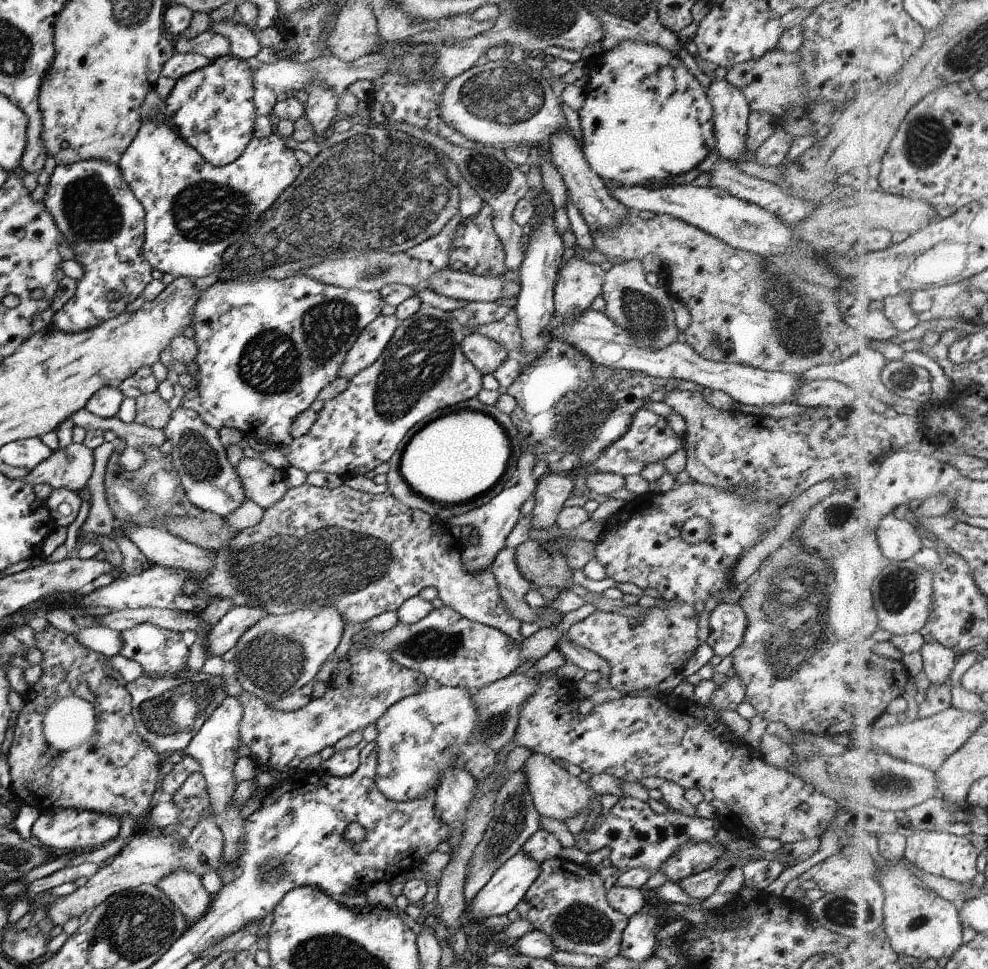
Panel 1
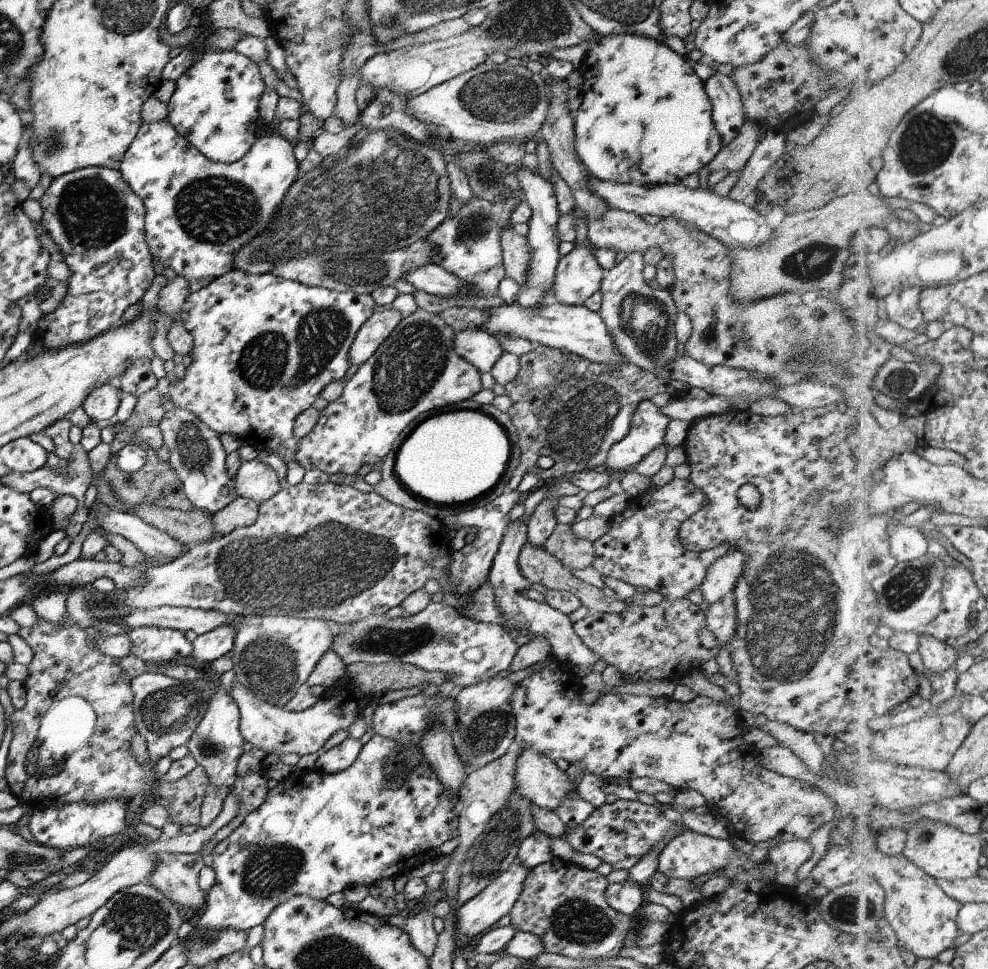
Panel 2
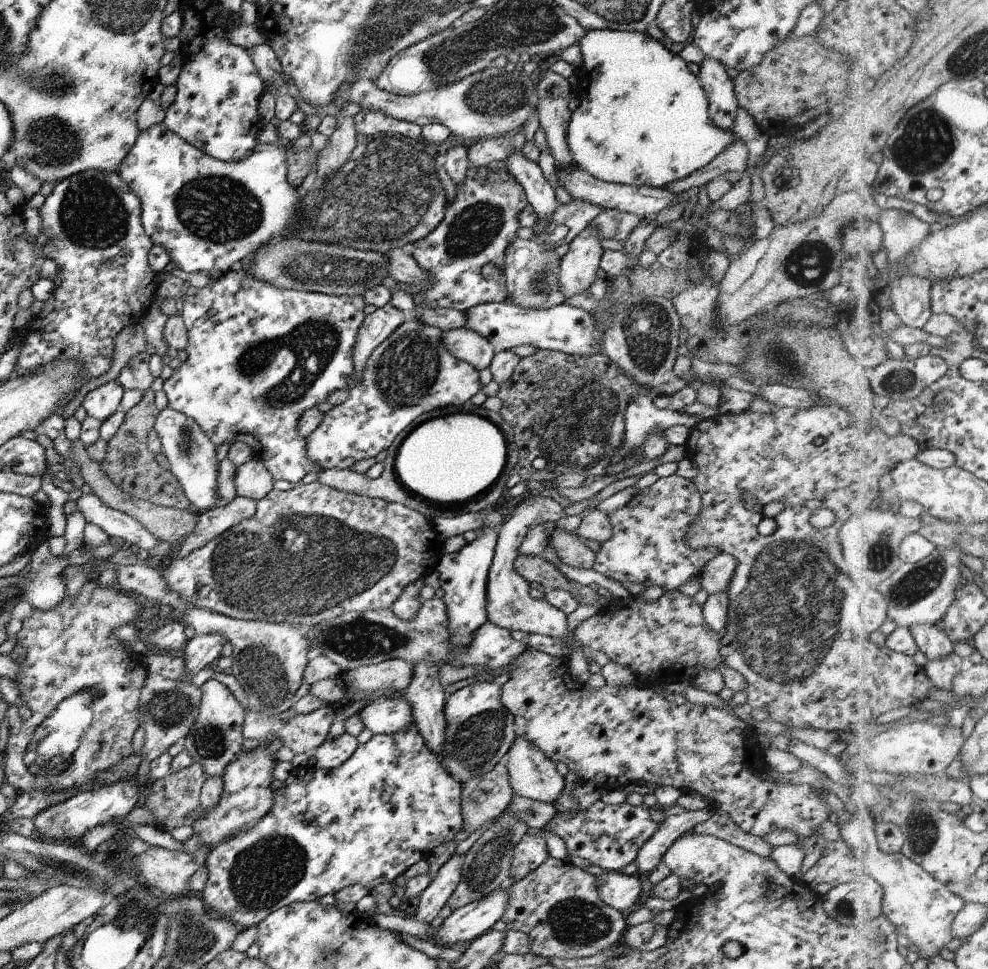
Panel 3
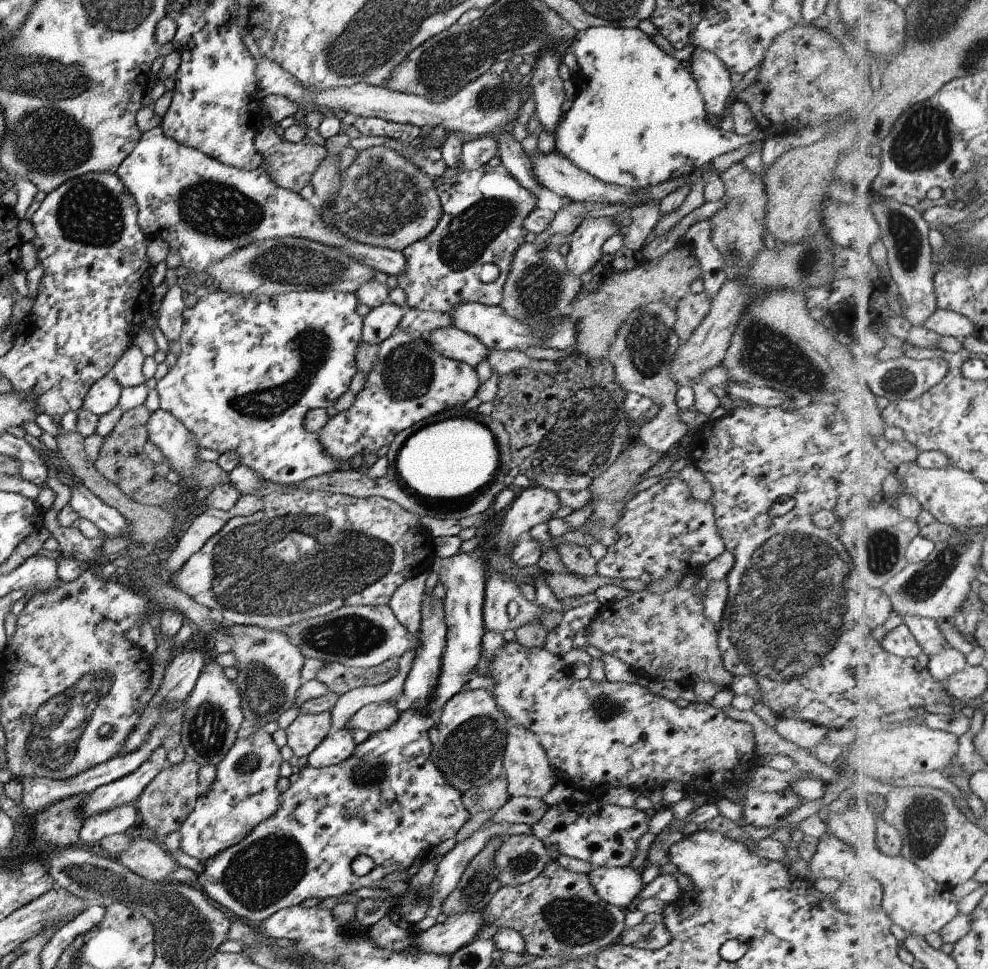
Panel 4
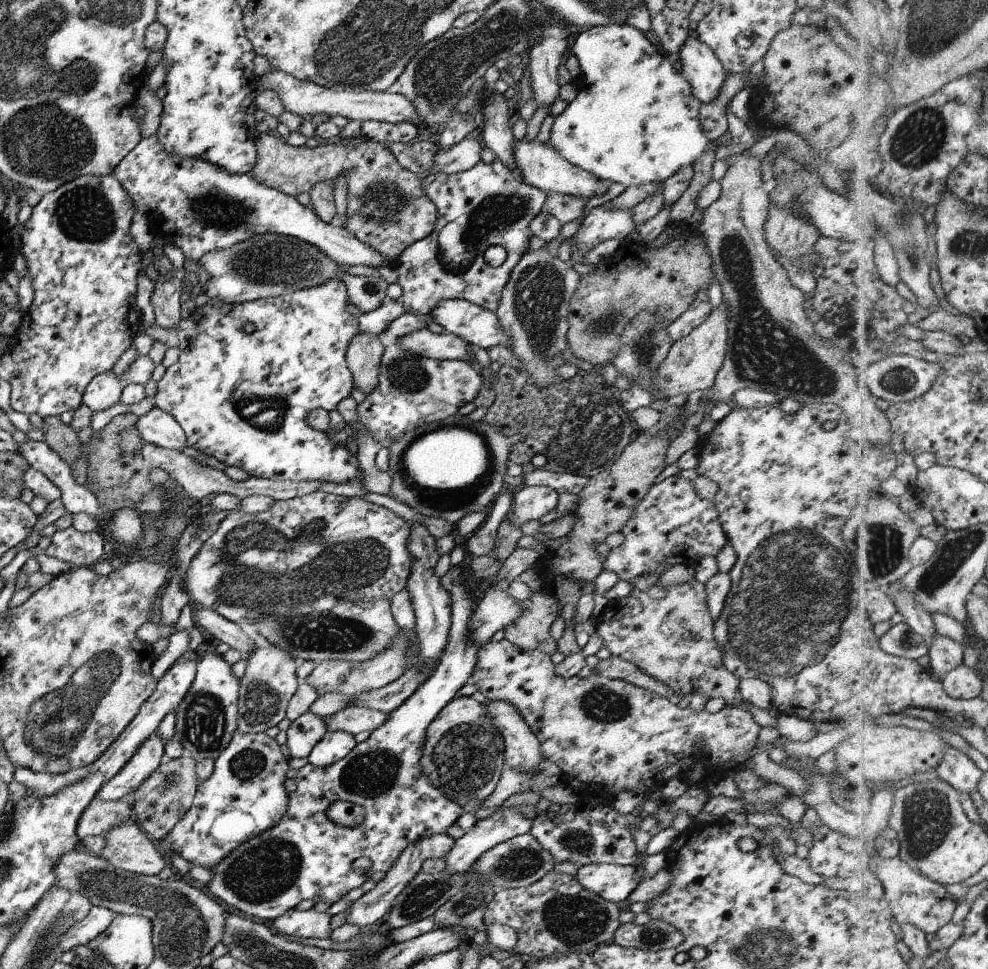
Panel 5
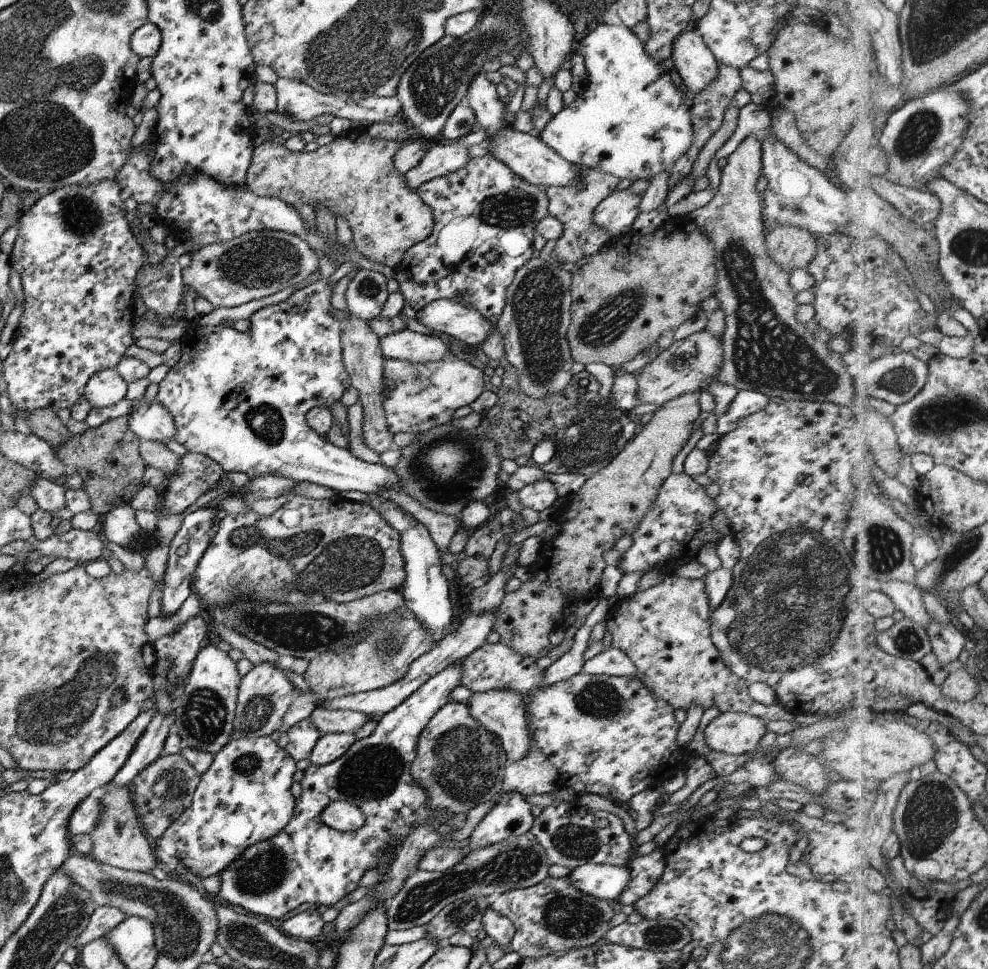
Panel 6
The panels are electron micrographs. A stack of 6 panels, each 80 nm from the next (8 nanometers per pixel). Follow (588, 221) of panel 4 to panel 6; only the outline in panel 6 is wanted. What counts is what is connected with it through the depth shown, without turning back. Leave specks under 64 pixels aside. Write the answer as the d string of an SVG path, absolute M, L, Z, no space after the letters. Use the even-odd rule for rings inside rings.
M629 188L611 191L594 208L592 221L596 227L610 233L611 239L617 235L630 234L633 220L639 213L641 196L633 194Z

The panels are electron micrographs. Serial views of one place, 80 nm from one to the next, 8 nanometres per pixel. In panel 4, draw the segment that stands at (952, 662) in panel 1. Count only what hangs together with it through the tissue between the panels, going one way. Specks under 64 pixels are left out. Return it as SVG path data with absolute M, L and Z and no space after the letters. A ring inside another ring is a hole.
M913 616L903 620L929 657L940 653L946 646L947 640L939 630L936 620Z

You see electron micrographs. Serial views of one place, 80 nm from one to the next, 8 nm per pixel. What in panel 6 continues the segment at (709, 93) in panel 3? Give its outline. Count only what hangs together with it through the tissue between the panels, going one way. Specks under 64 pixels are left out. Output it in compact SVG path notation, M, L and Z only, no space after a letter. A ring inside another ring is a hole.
M693 25L674 38L670 58L672 68L687 90L701 90L715 78L718 62Z

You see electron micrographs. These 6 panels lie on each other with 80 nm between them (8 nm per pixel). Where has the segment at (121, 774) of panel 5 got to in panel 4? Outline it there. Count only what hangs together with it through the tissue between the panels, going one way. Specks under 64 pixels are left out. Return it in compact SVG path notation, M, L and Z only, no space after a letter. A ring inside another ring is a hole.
M156 746L130 773L117 780L98 786L93 792L83 795L82 820L93 813L108 811L125 803L133 803L145 785L167 764L165 750Z

